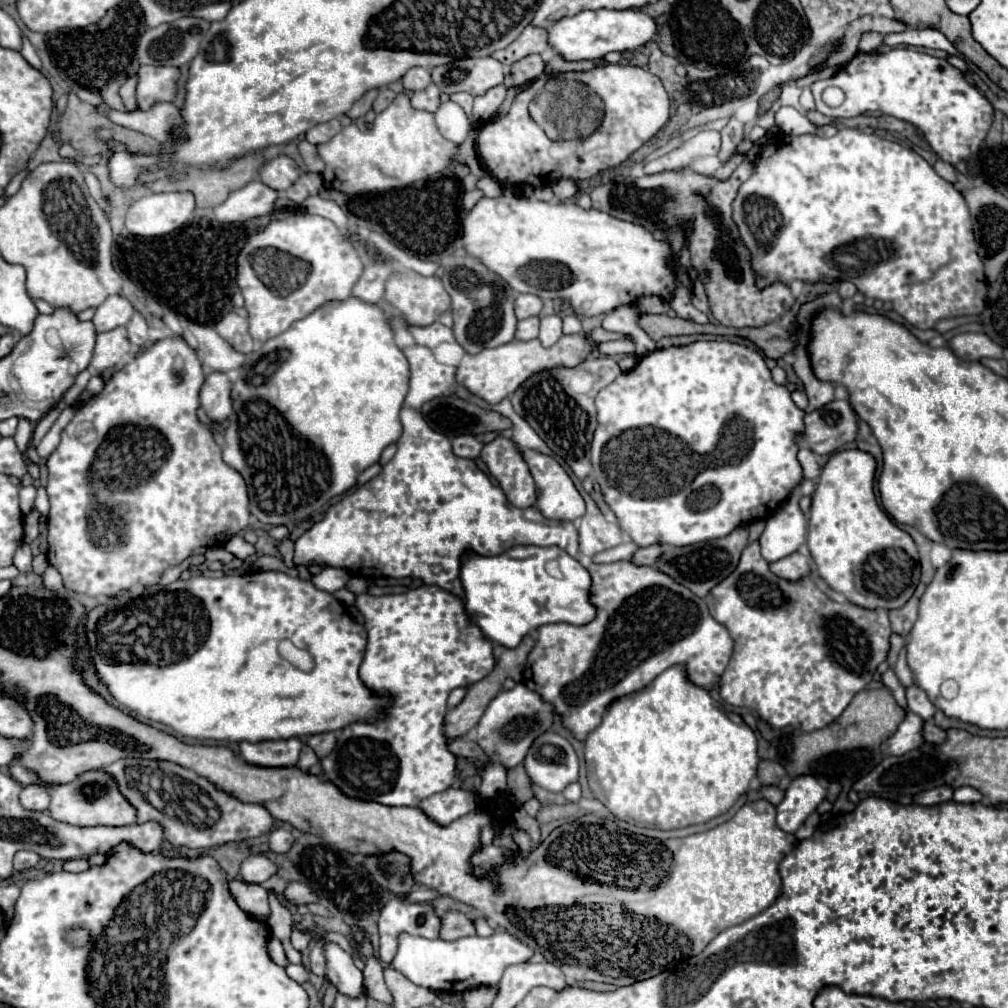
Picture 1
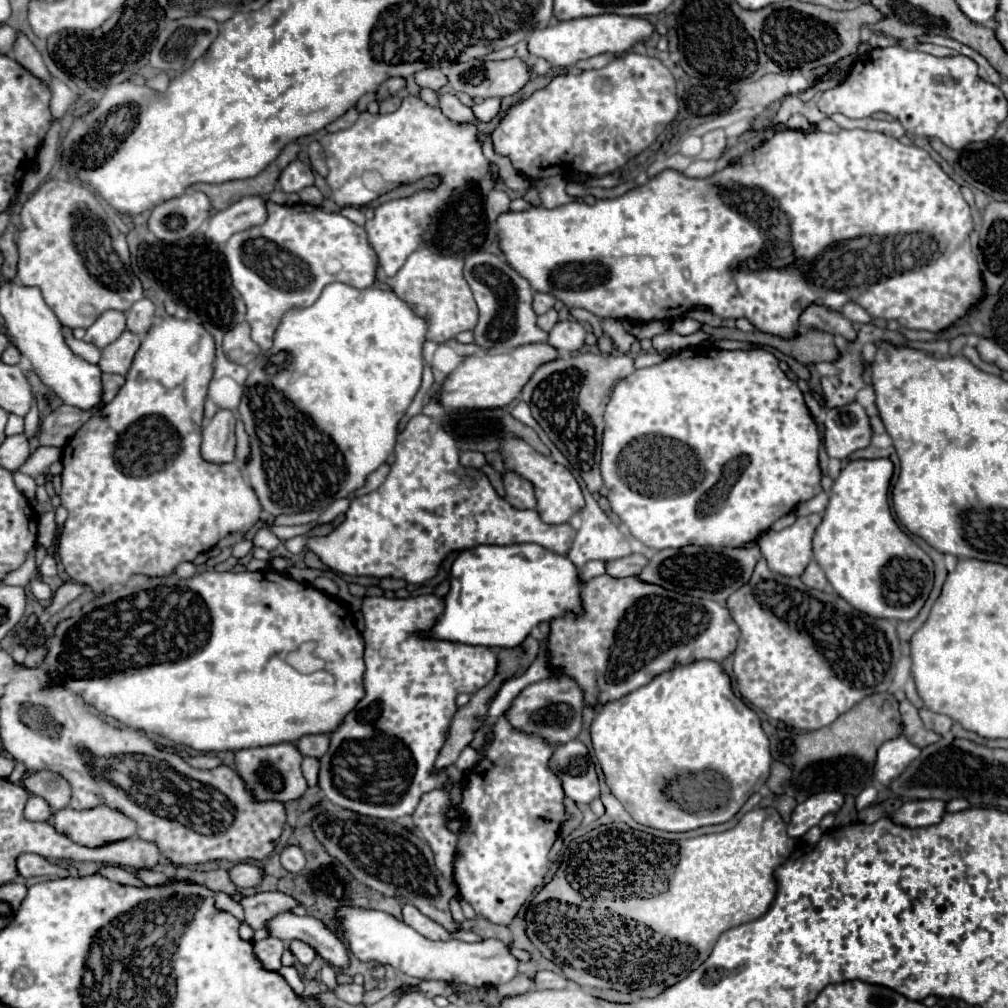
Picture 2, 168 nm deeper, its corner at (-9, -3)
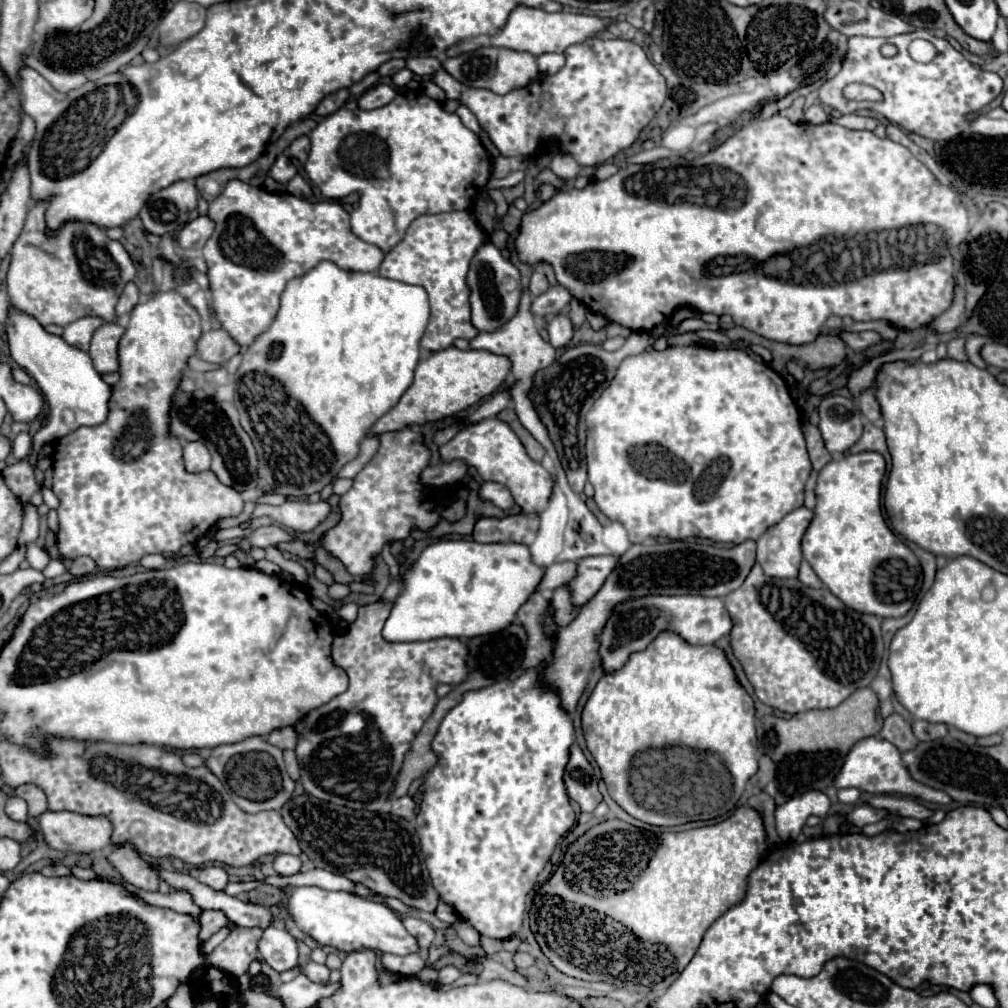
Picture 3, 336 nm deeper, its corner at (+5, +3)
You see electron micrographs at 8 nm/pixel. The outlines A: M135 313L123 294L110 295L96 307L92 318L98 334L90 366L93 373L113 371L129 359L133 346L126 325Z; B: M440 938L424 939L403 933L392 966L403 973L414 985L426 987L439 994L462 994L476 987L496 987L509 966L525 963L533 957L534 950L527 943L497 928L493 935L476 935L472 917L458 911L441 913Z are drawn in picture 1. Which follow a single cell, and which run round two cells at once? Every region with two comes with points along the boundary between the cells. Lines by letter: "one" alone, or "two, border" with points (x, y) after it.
A: two, border (125, 326), (119, 325), (97, 333)
B: two, border (475, 935), (462, 936), (454, 940), (440, 939)

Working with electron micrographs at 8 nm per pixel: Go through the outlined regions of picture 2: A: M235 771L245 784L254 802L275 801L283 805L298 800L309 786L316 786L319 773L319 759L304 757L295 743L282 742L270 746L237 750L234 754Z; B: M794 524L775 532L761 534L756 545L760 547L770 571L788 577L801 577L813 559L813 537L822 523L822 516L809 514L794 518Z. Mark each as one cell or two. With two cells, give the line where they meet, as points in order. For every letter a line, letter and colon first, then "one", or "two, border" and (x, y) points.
A: two, border (305, 757), (300, 762), (300, 768), (308, 786)
B: one

